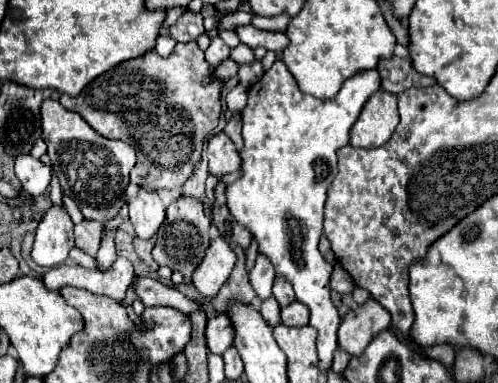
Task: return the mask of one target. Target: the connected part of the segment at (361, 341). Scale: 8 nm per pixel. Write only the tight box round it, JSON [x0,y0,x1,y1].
[338,298,390,356]

